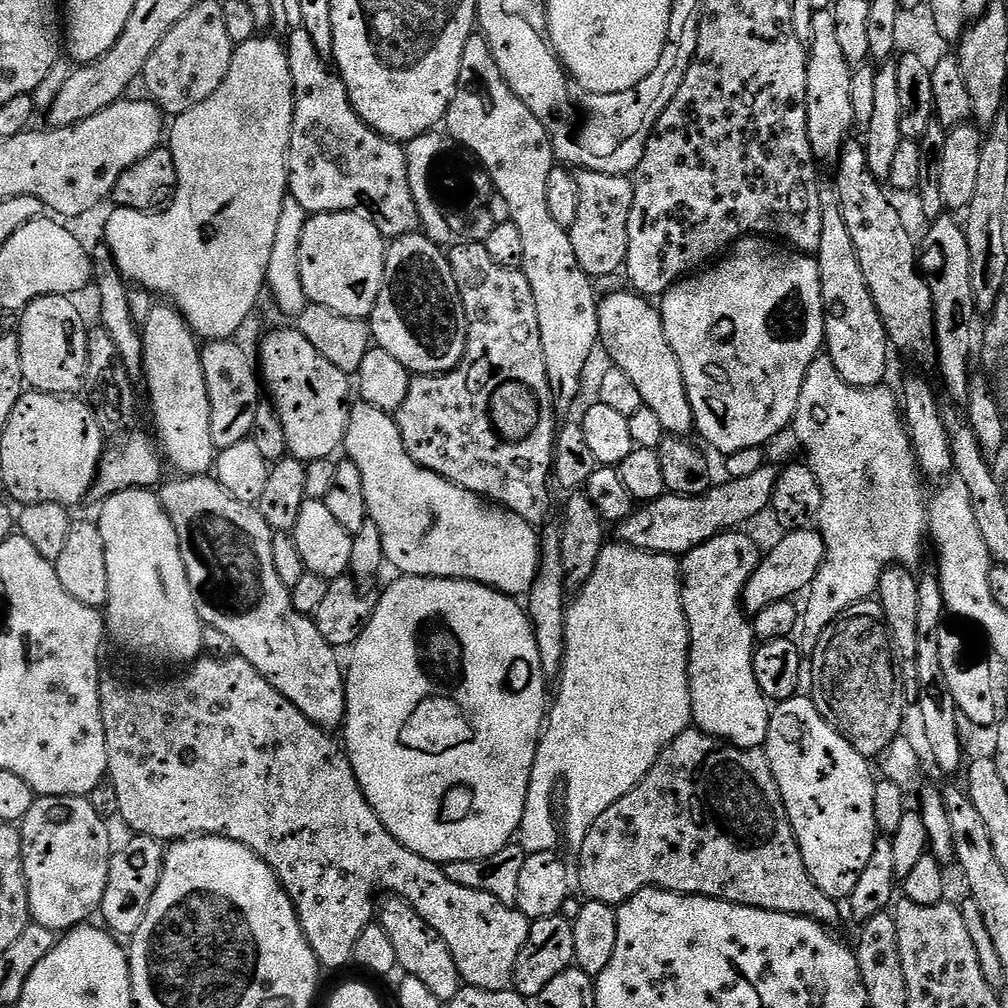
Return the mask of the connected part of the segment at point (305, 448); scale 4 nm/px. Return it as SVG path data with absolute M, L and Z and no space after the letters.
M289 326L272 332L260 344L258 372L266 389L267 399L282 418L282 430L286 430L288 451L302 461L327 460L341 451L348 429L349 373L338 370L334 362L326 362L299 328Z

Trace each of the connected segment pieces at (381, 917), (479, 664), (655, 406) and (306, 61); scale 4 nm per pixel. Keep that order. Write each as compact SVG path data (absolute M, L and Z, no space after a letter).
M384 899L378 904L378 923L382 930L386 930L386 934L390 934L397 965L401 969L405 968L403 971L407 975L418 978L418 982L425 984L433 992L434 998L445 1002L453 1000L460 993L462 981L454 962L454 954L450 954L450 946L446 946L442 934L438 934L438 930L434 930L434 926L430 926L430 922L426 922L426 918L422 918L422 914L418 914L418 910L414 910L414 906L410 906L407 900Z
M401 575L400 580L396 580L384 593L380 596L380 601L375 601L372 617L366 626L366 630L362 630L362 634L358 638L358 642L352 645L350 655L352 661L346 664L346 683L344 689L348 695L348 713L344 715L344 726L342 729L343 747L348 753L348 761L352 764L354 774L358 778L358 782L362 786L362 790L366 794L366 798L370 802L370 806L378 814L378 818L382 822L382 826L386 826L386 830L392 835L402 846L406 846L414 854L418 854L427 860L433 860L434 863L441 866L450 862L470 862L478 858L490 858L490 854L498 854L498 850L502 850L508 844L513 843L517 839L520 831L520 823L522 822L522 814L526 810L526 794L530 790L530 782L532 781L532 771L534 770L534 758L538 754L538 746L540 745L540 737L544 734L544 725L546 723L546 713L550 707L550 688L547 688L546 677L542 670L542 662L538 658L538 642L534 638L534 630L532 623L528 621L528 613L525 605L519 599L507 596L505 592L494 590L490 586L482 586L478 582L470 582L469 580L451 580L450 578L434 578L433 576L405 576Z
M635 291L612 292L598 304L599 343L608 351L611 363L630 377L630 382L642 394L644 406L654 410L665 433L687 437L693 431L692 407L682 378L678 354L666 338L660 309L651 299Z
M295 27L286 51L290 62L291 78L295 86L292 133L288 147L288 196L302 210L310 214L317 212L362 212L378 226L385 238L413 235L420 228L420 215L410 190L408 153L395 140L388 140L378 134L354 110L343 80L331 67L325 57L318 54L310 34L304 28Z

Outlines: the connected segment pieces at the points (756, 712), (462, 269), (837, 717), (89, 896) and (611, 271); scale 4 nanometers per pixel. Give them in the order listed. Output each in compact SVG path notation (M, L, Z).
M729 530L702 542L694 550L685 552L680 560L682 577L682 606L688 623L690 646L688 647L688 685L692 703L692 722L707 736L714 736L735 748L763 748L770 730L770 701L762 694L758 678L754 678L754 637L752 625L742 601L744 586L750 582L754 570L760 564L762 552L744 533L744 530Z
M459 242L451 249L447 249L446 255L450 262L450 270L454 274L454 282L460 291L460 297L464 303L464 313L468 323L468 341L464 357L453 372L443 372L437 376L413 375L410 386L406 390L406 398L402 401L402 406L394 414L398 434L402 436L402 446L406 446L406 454L418 462L426 470L470 490L476 496L483 496L485 500L507 510L518 514L526 523L533 526L540 526L545 523L544 519L552 512L552 500L548 497L548 480L553 479L552 475L552 447L556 444L556 434L558 423L556 424L557 401L550 390L550 382L546 374L546 358L542 350L542 334L538 330L538 306L534 306L534 290L530 290L530 282L526 278L524 271L518 268L507 268L498 266L494 258L490 258L490 253L486 251L483 244L473 244L471 242Z
M875 599L863 600L861 604L850 606L845 612L838 614L838 618L834 618L834 622L830 622L830 626L826 626L826 630L822 630L822 634L814 642L813 648L816 649L813 650L812 656L810 652L810 672L812 668L812 692L810 691L810 699L814 702L818 714L822 714L822 718L835 732L845 736L854 746L854 750L858 750L858 754L862 754L866 758L879 758L891 743L901 735L902 730L900 730L900 727L904 724L904 707L906 707L903 691L898 690L898 668L894 660L892 664L892 656L894 657L892 635L888 629L888 624L884 621L882 606Z
M42 796L36 799L30 806L30 810L19 821L20 837L22 838L22 854L24 855L24 877L28 883L28 915L33 921L49 928L51 932L63 934L71 929L80 927L89 919L88 915L95 913L100 907L102 898L106 894L106 878L110 874L110 862L114 851L112 836L108 833L109 821L101 817L94 806L91 805L89 797L86 796Z
M585 168L575 173L578 188L578 215L574 218L574 226L568 229L570 246L574 246L574 258L578 258L578 266L586 275L612 276L628 263L628 247L630 246L630 210L634 206L634 180L631 175L606 174L598 170Z

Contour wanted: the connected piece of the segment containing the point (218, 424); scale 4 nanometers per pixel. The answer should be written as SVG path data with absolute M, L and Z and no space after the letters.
M235 339L214 340L205 343L200 350L202 358L202 374L206 378L206 394L210 400L210 438L217 450L226 446L234 446L237 442L249 439L254 430L254 414L258 414L258 406L262 402L262 384L258 379L254 360L248 357L244 348L236 345Z

